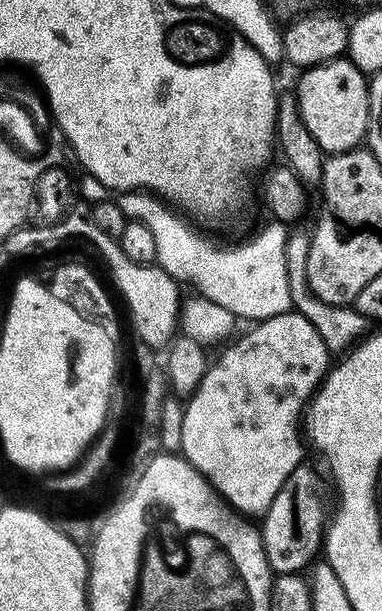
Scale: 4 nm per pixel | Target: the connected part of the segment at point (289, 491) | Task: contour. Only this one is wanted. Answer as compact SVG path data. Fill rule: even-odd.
M306 466L296 468L275 494L274 501L264 512L259 524L267 562L277 576L304 573L318 559L323 548L326 520L325 504L317 493L316 474Z

